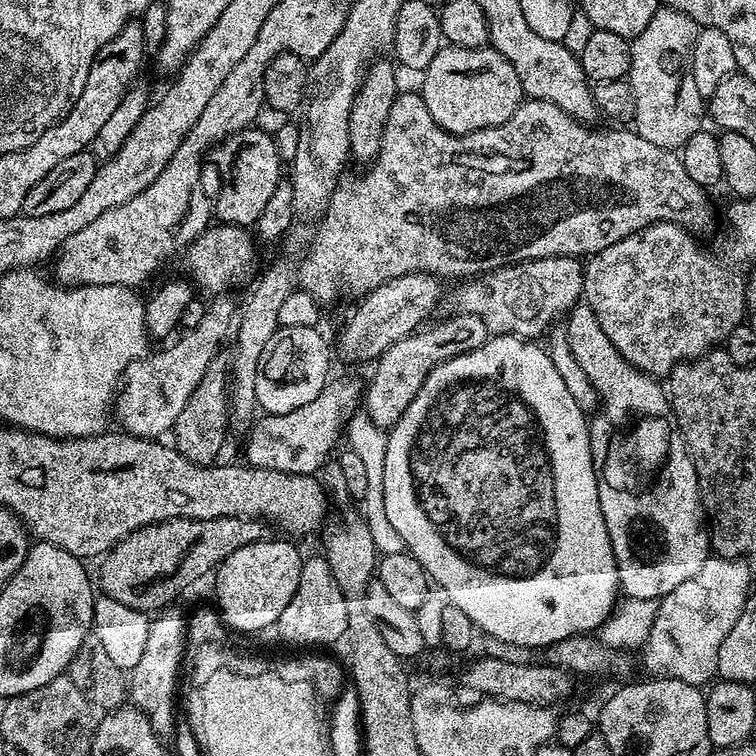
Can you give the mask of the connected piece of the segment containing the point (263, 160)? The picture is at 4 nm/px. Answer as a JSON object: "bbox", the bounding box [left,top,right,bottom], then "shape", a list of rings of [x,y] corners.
{"bbox":[210,126,282,225],"shape":[[[260,126],[243,128],[220,141],[210,156],[216,159],[216,168],[220,171],[220,197],[217,195],[214,200],[215,219],[222,224],[255,225],[262,210],[266,210],[266,202],[274,195],[274,186],[282,183],[282,161],[275,139],[269,133],[267,136]]]}

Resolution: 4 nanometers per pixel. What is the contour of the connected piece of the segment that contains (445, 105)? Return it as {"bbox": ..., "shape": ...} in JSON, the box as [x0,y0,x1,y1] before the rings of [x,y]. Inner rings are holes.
{"bbox":[418,45,525,136],"shape":[[[443,45],[420,79],[422,86],[418,91],[430,116],[456,136],[504,124],[517,112],[525,97],[514,66],[491,46],[466,48]]]}

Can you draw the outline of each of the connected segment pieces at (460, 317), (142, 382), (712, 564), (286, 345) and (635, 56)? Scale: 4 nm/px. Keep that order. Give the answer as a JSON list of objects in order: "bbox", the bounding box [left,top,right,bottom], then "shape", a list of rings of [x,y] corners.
[{"bbox":[362,312,490,430],"shape":[[[465,312],[449,317],[449,320],[438,321],[433,328],[425,327],[394,342],[394,346],[390,346],[390,350],[386,350],[380,355],[379,360],[375,361],[373,368],[376,369],[372,372],[372,381],[366,384],[362,392],[362,408],[380,428],[391,430],[398,418],[406,414],[406,406],[414,402],[414,394],[422,390],[422,382],[426,382],[434,366],[446,362],[451,356],[478,350],[478,346],[490,339],[488,327],[486,322],[482,322],[482,318]]]},{"bbox":[114,294,238,440],"shape":[[[225,294],[219,298],[209,299],[207,301],[208,309],[198,327],[187,329],[183,333],[185,336],[177,344],[169,343],[164,346],[169,346],[169,348],[164,348],[161,352],[154,353],[155,351],[153,351],[151,354],[146,354],[135,360],[126,369],[122,377],[122,387],[114,401],[114,420],[115,423],[117,420],[121,424],[117,425],[127,435],[141,436],[143,440],[150,440],[163,437],[163,432],[164,435],[171,433],[178,414],[182,414],[182,406],[186,406],[186,402],[190,402],[190,394],[194,394],[194,390],[198,390],[198,382],[202,382],[202,374],[206,374],[210,362],[221,355],[220,347],[223,346],[224,339],[227,336],[229,339],[233,335],[234,325],[238,320],[238,304],[230,297],[231,295]]]},{"bbox":[642,554,754,686],"shape":[[[712,554],[706,562],[702,562],[702,570],[698,570],[694,578],[682,582],[682,586],[660,597],[649,640],[642,647],[644,660],[653,668],[653,673],[656,676],[673,676],[675,680],[690,682],[697,686],[707,685],[717,675],[718,649],[722,647],[726,634],[730,634],[734,622],[738,622],[738,614],[742,614],[742,606],[746,606],[753,591],[752,584],[754,577],[742,560],[731,560]]]},{"bbox":[255,327,330,413],"shape":[[[286,327],[270,338],[255,378],[256,403],[265,413],[289,413],[321,393],[330,378],[330,348],[319,332],[317,327]]]},{"bbox":[626,6,706,150],"shape":[[[662,6],[654,14],[654,18],[650,18],[646,30],[642,30],[642,34],[638,34],[635,40],[631,41],[632,65],[626,79],[634,90],[634,128],[642,138],[646,138],[646,142],[654,142],[654,146],[673,150],[683,149],[684,143],[695,132],[701,131],[703,124],[700,123],[706,120],[706,100],[698,94],[698,86],[694,86],[692,73],[692,51],[700,30],[700,25],[694,23],[686,14]]]}]

